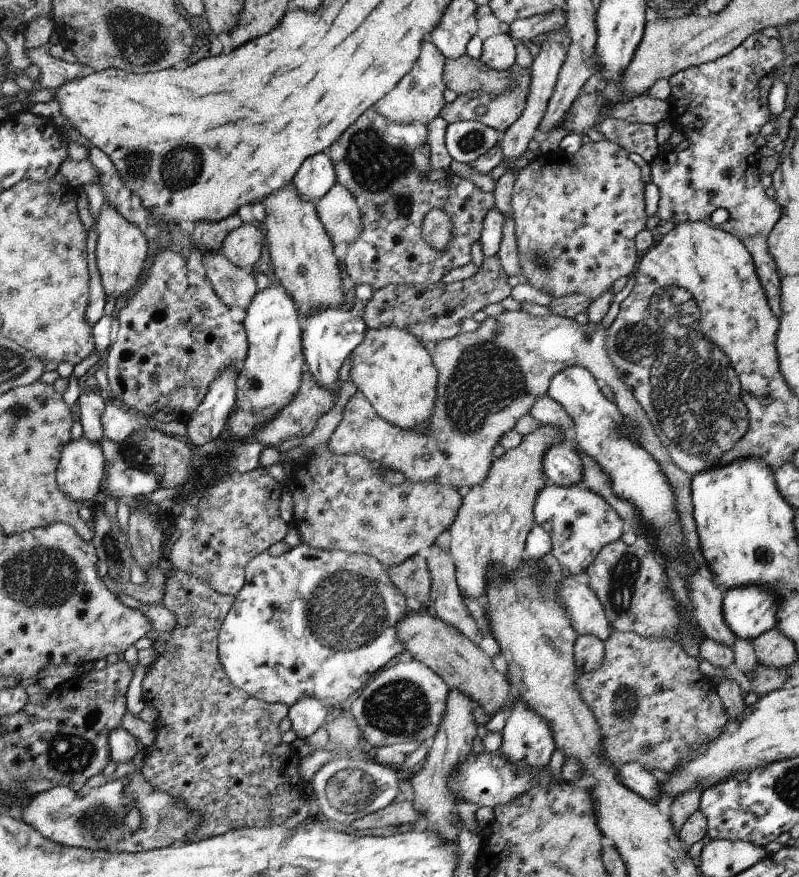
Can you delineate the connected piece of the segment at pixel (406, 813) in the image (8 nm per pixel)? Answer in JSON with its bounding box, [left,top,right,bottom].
[350,799,420,830]

